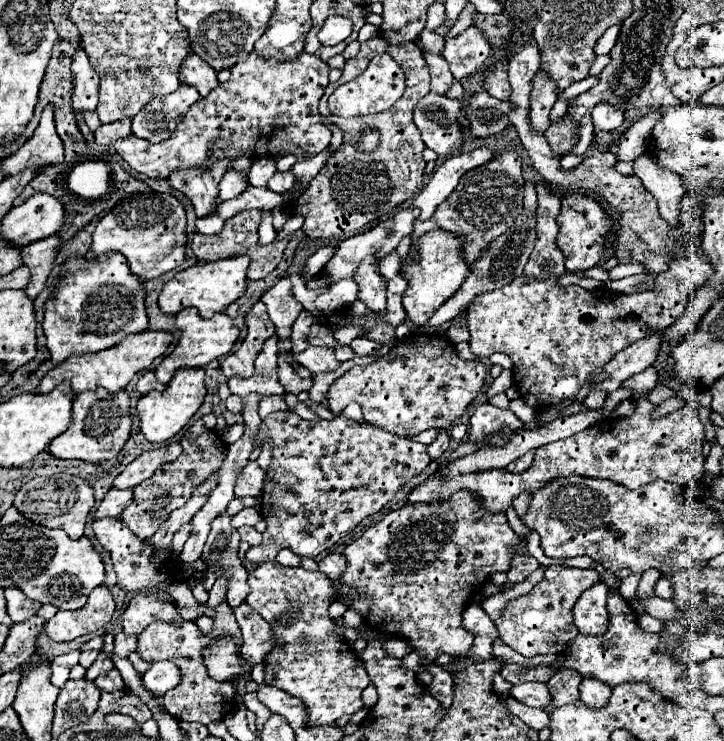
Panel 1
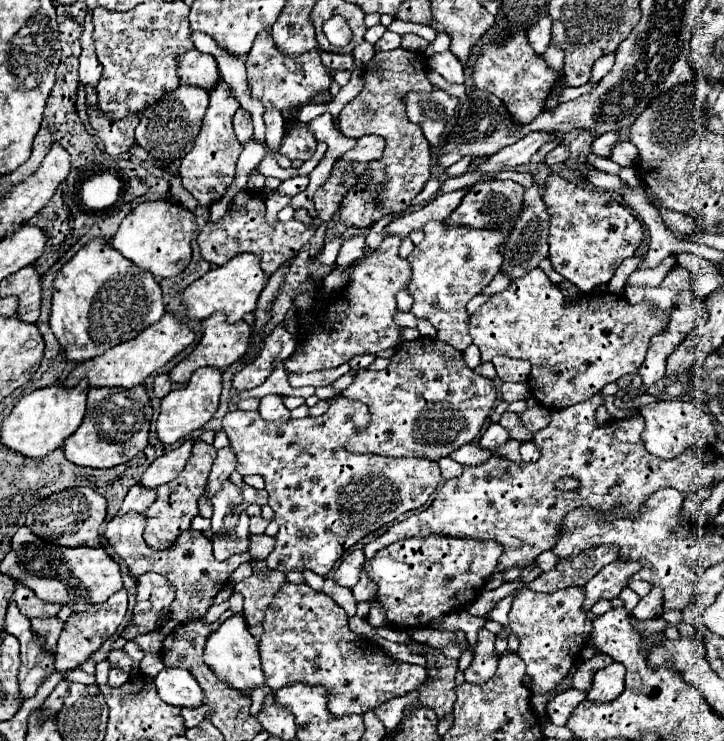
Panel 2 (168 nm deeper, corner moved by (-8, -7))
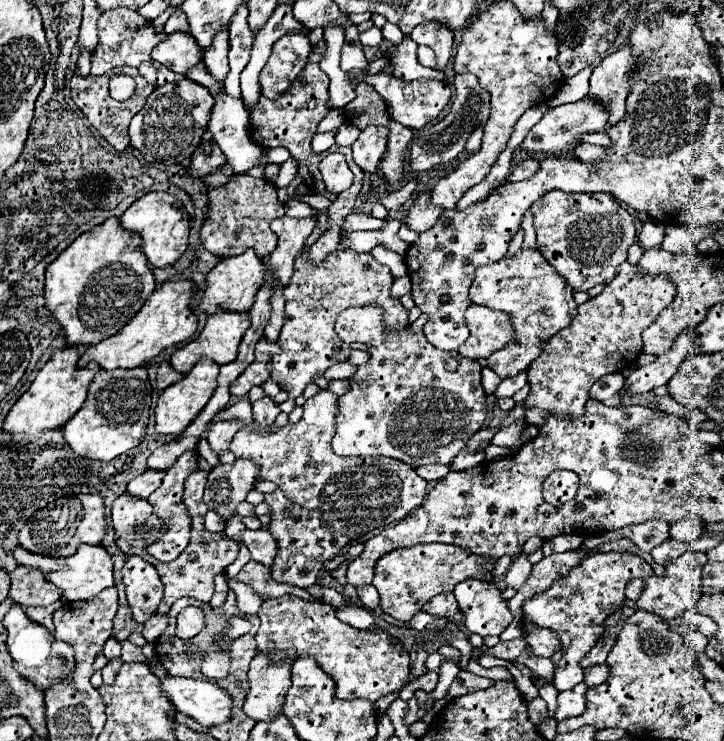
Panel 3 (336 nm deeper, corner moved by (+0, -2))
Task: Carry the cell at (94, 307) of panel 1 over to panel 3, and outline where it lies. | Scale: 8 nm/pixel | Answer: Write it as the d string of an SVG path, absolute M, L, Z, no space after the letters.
M110 217L102 225L96 225L94 229L82 233L76 237L68 249L64 249L56 261L52 261L46 267L46 287L44 287L44 299L52 315L60 321L60 325L66 331L66 339L70 345L96 345L106 337L112 337L118 333L136 311L140 311L142 303L150 297L150 293L156 287L152 269L148 265L148 259L144 253L140 253L140 235L134 231L126 231L120 223L120 219Z

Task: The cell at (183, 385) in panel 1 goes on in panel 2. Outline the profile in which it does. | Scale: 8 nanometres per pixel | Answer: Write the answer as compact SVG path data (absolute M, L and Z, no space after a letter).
M200 368L192 374L186 388L172 390L160 402L160 416L156 420L156 434L162 444L174 444L188 436L190 432L202 428L218 410L218 400L222 392L222 372L216 368Z

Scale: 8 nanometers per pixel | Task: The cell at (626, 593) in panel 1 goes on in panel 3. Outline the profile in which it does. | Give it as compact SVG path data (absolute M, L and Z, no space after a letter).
M632 579L632 583L628 583L628 587L626 587L626 599L636 601L640 597L642 589L644 589L644 581L642 579Z

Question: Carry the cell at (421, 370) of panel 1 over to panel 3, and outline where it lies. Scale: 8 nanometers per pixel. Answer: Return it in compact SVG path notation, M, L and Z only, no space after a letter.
M376 305L352 307L338 315L336 333L348 344L354 342L368 345L370 359L358 367L356 375L350 379L350 389L338 397L336 413L336 437L334 453L336 455L382 455L398 459L410 467L442 463L450 465L452 459L464 449L466 441L482 429L486 421L486 395L480 383L480 363L472 359L460 359L456 371L448 371L444 363L450 357L456 357L456 351L440 351L430 345L423 331L414 332L410 327L400 331L386 329L383 310Z

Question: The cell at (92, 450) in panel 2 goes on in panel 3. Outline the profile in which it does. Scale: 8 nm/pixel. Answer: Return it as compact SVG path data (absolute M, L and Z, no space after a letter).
M146 365L136 369L98 371L84 407L62 427L68 445L74 453L98 461L112 461L114 457L134 449L146 435L150 395L152 385L148 381Z

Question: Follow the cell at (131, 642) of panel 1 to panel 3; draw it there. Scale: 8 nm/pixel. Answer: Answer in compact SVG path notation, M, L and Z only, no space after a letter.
M152 615L146 623L144 623L144 631L142 631L142 635L146 637L146 641L156 641L158 637L160 637L160 633L166 629L166 625L168 625L168 615Z

